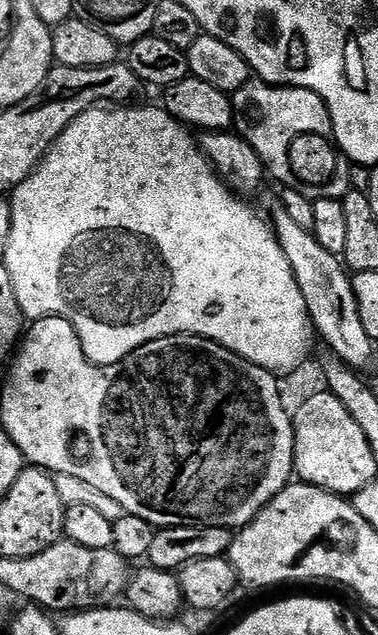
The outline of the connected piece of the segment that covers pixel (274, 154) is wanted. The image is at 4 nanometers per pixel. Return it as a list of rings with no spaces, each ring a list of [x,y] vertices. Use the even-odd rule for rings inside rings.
[[[252,78],[248,80],[241,90],[237,90],[231,96],[231,104],[235,108],[234,131],[242,136],[249,146],[263,160],[263,166],[268,177],[280,180],[283,188],[292,188],[301,194],[299,189],[299,172],[291,169],[291,159],[289,154],[293,154],[293,146],[297,140],[305,136],[329,136],[335,134],[335,127],[331,121],[331,115],[327,109],[327,103],[315,92],[310,92],[308,88],[289,88],[278,84],[266,84],[263,80]]]

